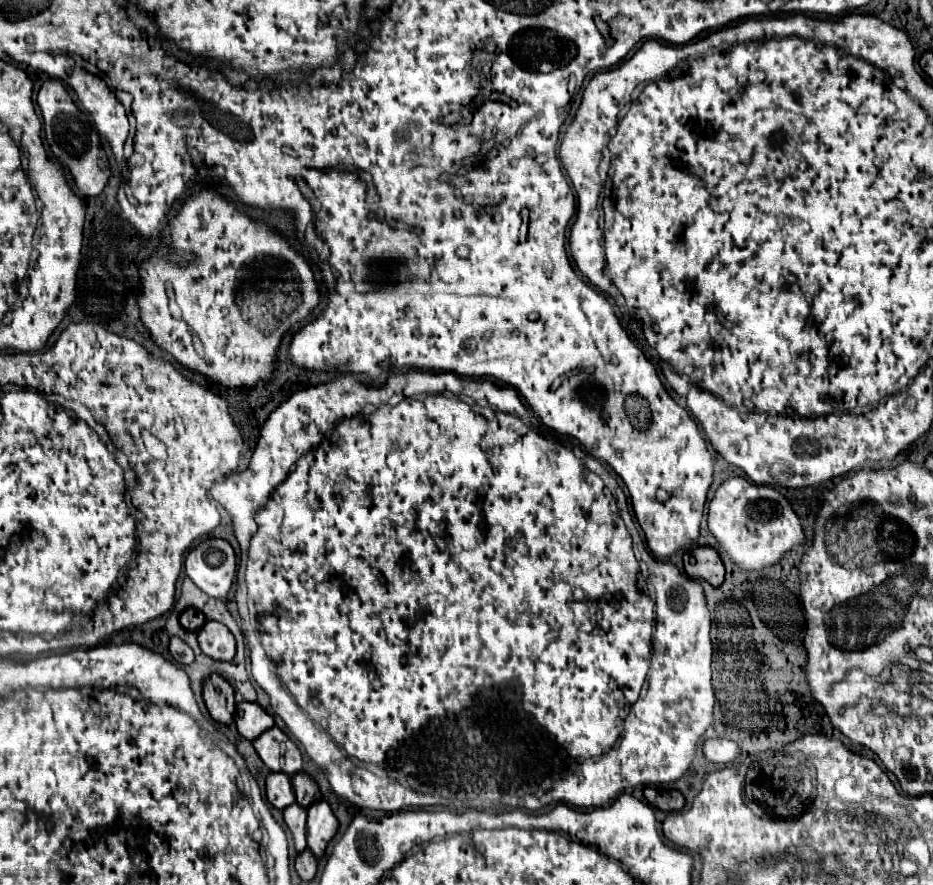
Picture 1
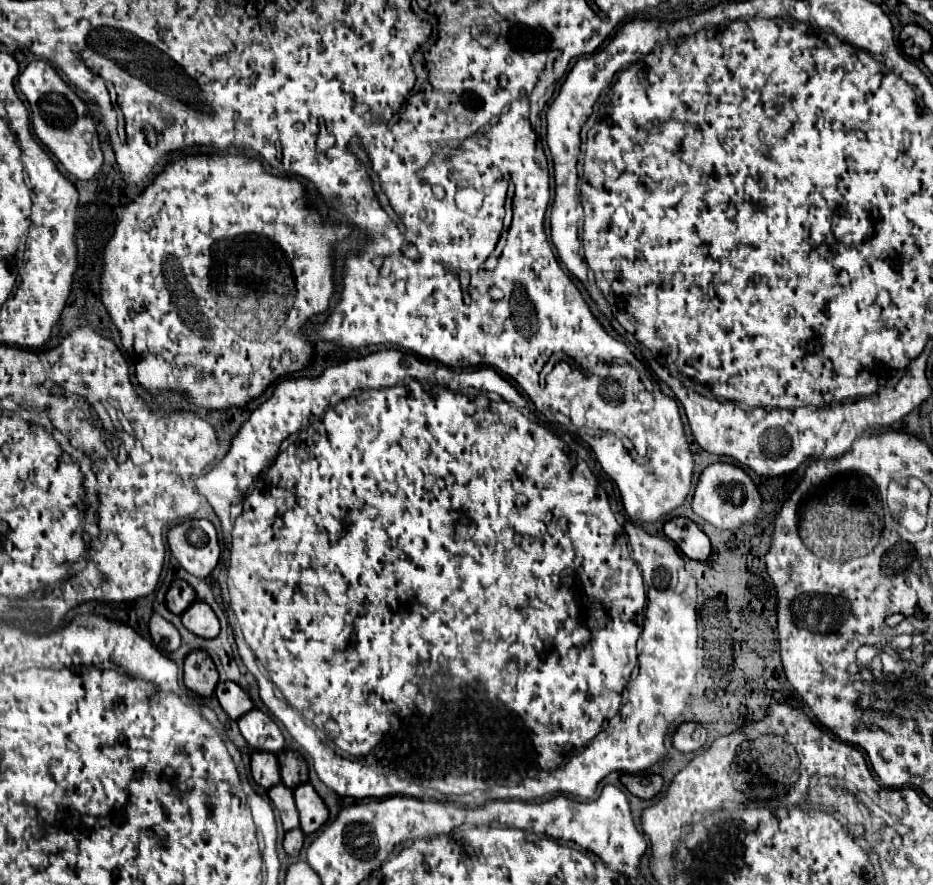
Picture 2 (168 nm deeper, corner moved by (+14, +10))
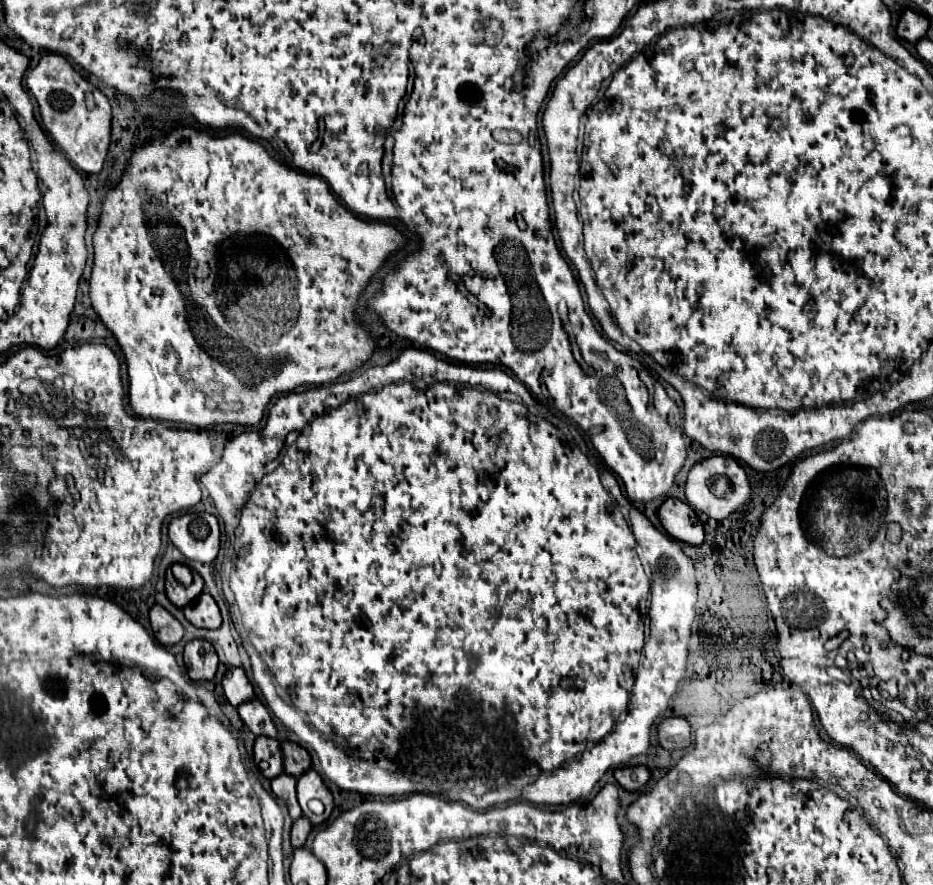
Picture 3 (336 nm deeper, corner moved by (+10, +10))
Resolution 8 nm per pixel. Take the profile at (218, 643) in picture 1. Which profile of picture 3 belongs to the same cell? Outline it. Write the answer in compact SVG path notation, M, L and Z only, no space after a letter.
M202 592L194 602L190 602L184 608L184 616L196 628L208 628L208 630L218 628L220 622L222 622L220 608L208 592Z

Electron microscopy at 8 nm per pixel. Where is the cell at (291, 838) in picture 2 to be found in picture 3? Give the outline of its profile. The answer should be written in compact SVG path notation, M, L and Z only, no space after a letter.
M300 816L300 818L292 824L292 846L294 846L294 848L304 846L310 830L312 830L312 822L310 822L306 816Z

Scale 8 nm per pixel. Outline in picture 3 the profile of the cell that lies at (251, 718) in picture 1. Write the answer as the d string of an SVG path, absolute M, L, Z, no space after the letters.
M230 666L226 676L222 678L224 694L232 706L240 706L242 702L248 702L254 698L252 684L246 678L246 672L242 666Z

